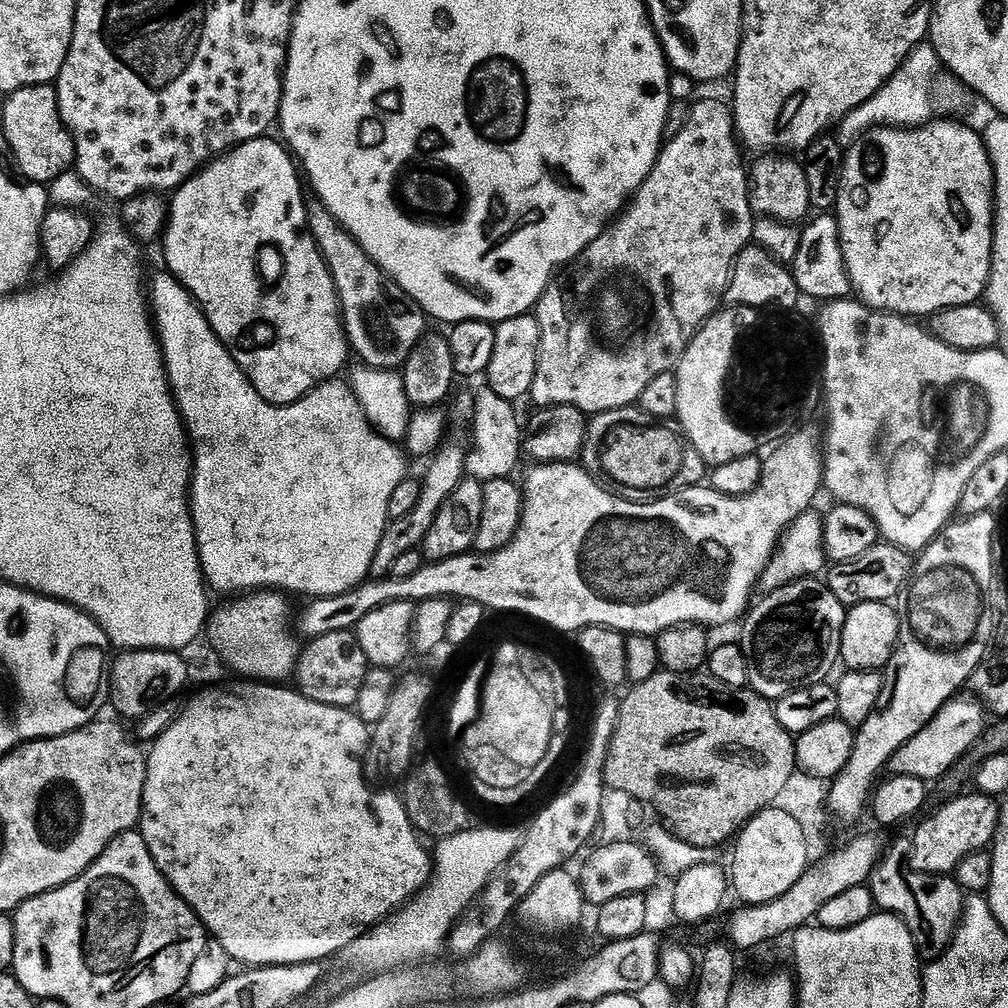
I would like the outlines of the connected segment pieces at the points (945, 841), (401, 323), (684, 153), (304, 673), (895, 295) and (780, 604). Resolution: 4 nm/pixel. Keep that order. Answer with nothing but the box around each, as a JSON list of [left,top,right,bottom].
[[910,794,1000,873],[308,202,430,369],[530,100,754,414],[295,631,369,709],[834,118,996,318],[738,578,846,702]]

